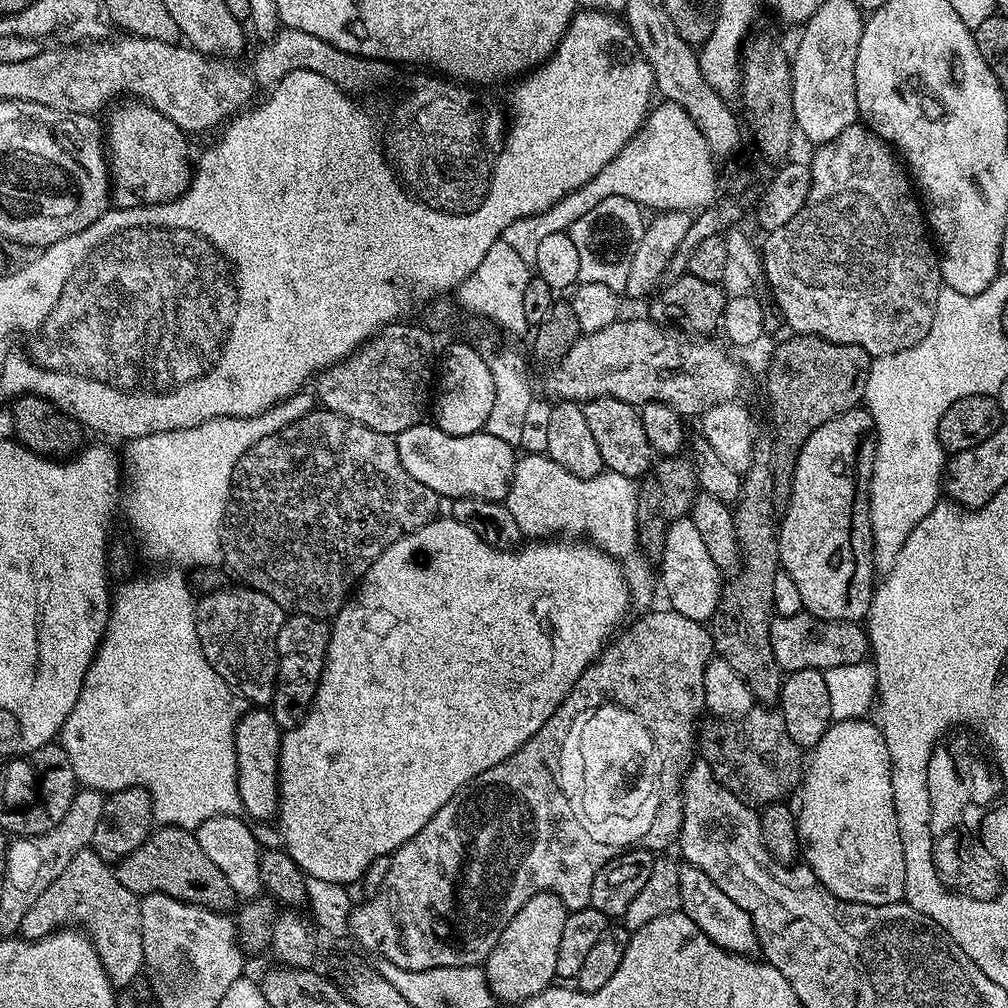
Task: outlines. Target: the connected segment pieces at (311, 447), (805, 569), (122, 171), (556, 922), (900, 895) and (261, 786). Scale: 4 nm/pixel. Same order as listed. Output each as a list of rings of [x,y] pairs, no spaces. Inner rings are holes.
[[[327,410],[310,411],[305,416],[298,417],[293,424],[288,424],[282,430],[250,446],[250,450],[246,450],[246,454],[242,454],[242,458],[236,463],[232,480],[240,480],[240,488],[232,488],[230,497],[230,503],[236,508],[236,516],[225,515],[220,529],[222,559],[233,568],[235,574],[247,577],[247,587],[256,588],[262,594],[274,598],[274,602],[278,602],[278,606],[283,608],[285,613],[302,616],[335,617],[344,607],[353,589],[363,581],[368,567],[401,536],[409,536],[410,533],[429,524],[431,520],[437,519],[439,512],[436,511],[442,504],[441,497],[437,496],[434,490],[430,490],[430,486],[422,486],[418,478],[412,478],[406,472],[406,466],[402,466],[402,458],[398,458],[398,446],[393,437],[378,430],[370,430],[370,426],[362,426],[342,414]],[[272,444],[284,444],[284,452],[276,456],[276,472],[272,472]],[[240,516],[252,516],[252,520],[248,520],[248,528],[244,528],[244,520],[240,520]]]
[[[864,406],[846,410],[830,422],[822,422],[796,454],[796,465],[792,475],[792,487],[787,497],[788,509],[783,509],[778,524],[780,541],[780,566],[790,574],[798,586],[804,612],[823,620],[865,619],[872,605],[874,580],[872,584],[872,527],[868,509],[868,484],[872,481],[872,463],[876,457],[876,441],[870,435],[874,418]]]
[[[145,104],[142,108],[122,108],[121,120],[116,124],[116,157],[110,160],[110,200],[117,208],[138,208],[145,204],[165,204],[167,200],[174,200],[181,196],[188,188],[189,182],[192,181],[194,171],[193,165],[188,164],[188,140],[189,137],[178,126],[174,126],[174,122],[170,122],[170,118],[166,118],[166,114],[158,114],[158,110],[154,110],[150,105]]]
[[[537,892],[514,914],[486,961],[488,985],[497,1001],[509,1000],[512,1006],[516,1006],[520,1001],[553,987],[557,979],[558,941],[562,938],[562,926],[566,926],[568,914],[568,907],[553,892]]]
[[[871,719],[838,720],[829,724],[822,738],[807,753],[799,785],[800,808],[795,809],[803,863],[808,865],[830,894],[839,900],[882,906],[904,900],[906,864],[902,838],[898,834],[898,814],[894,810],[892,759],[879,723]]]
[[[256,706],[245,711],[239,722],[236,723],[236,781],[238,794],[247,815],[256,820],[268,820],[277,815],[280,802],[280,738],[282,729],[276,724],[271,711]]]

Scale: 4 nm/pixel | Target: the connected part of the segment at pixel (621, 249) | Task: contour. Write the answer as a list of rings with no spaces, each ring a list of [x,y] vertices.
[[[610,197],[599,202],[571,226],[570,235],[578,246],[579,283],[598,282],[610,286],[610,290],[623,293],[626,278],[630,274],[630,262],[634,262],[634,250],[642,242],[646,216],[639,204],[624,197]]]

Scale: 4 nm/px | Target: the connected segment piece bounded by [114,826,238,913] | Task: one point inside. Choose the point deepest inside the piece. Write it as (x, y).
(171, 861)

